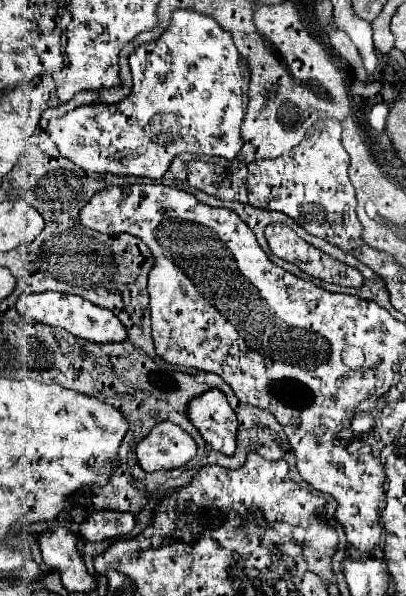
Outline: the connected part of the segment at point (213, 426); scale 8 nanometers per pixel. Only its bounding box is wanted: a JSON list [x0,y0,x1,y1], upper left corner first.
[187,390,237,454]

